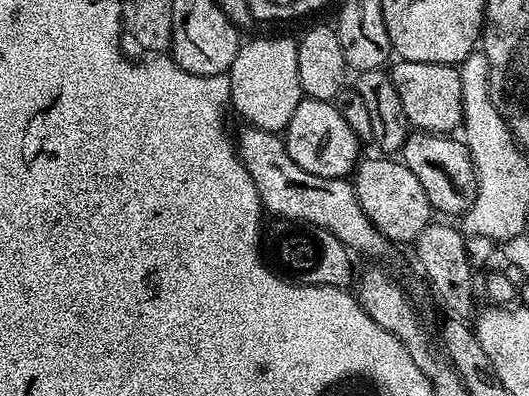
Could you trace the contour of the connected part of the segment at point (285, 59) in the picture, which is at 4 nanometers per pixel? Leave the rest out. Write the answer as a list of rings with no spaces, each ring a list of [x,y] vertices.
[[[252,39],[241,46],[232,68],[226,73],[230,81],[230,107],[244,118],[245,124],[259,130],[283,132],[294,109],[298,109],[302,92],[298,81],[297,40]]]

